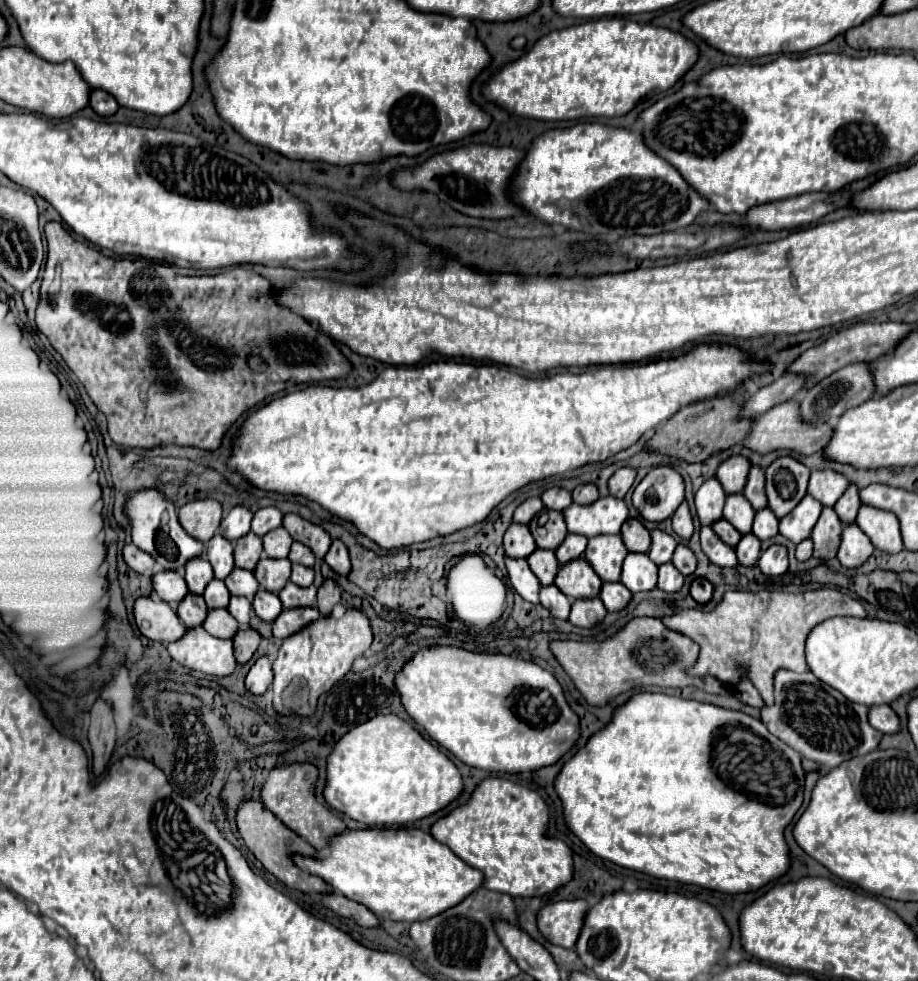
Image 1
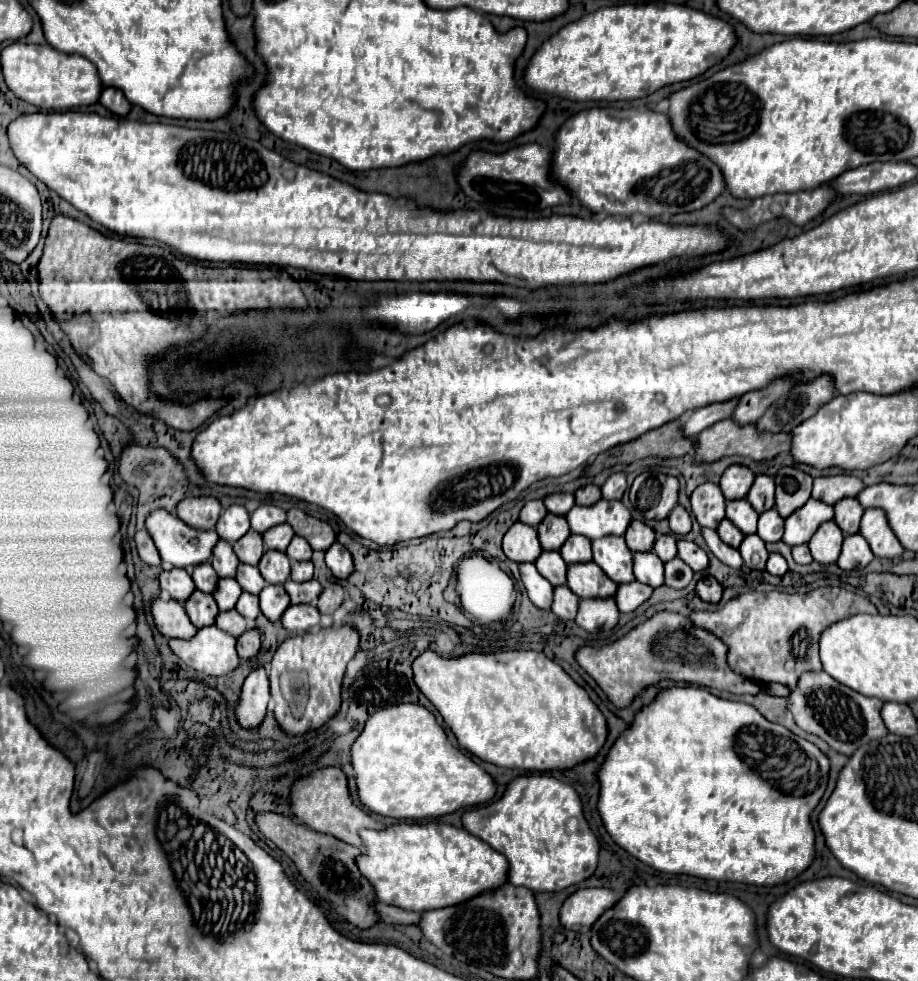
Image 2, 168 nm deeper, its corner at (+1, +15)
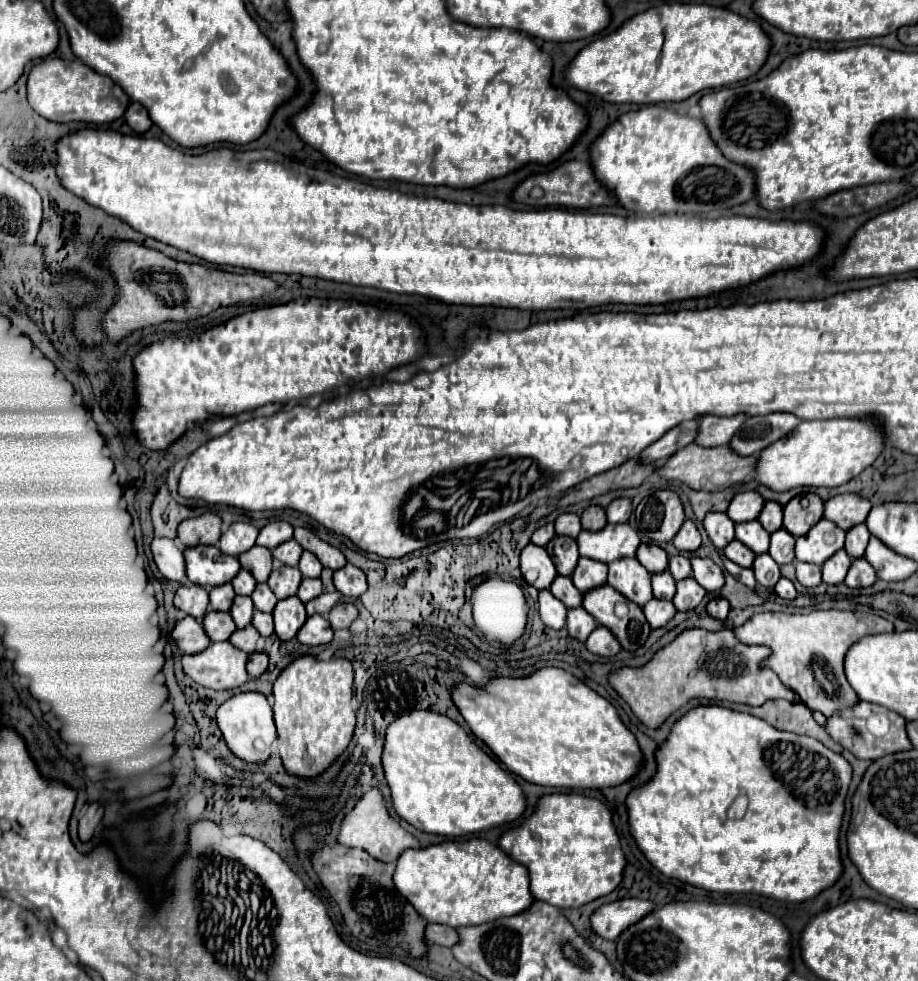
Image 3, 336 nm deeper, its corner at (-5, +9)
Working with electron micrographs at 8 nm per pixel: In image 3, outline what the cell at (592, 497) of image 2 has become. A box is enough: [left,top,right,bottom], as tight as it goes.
[582,506,608,532]

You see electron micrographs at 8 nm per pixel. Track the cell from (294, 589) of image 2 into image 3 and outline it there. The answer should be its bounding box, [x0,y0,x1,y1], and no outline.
[306,592,342,616]

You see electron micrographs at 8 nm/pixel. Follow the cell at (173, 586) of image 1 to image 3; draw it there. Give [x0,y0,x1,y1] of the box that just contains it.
[174,584,208,618]

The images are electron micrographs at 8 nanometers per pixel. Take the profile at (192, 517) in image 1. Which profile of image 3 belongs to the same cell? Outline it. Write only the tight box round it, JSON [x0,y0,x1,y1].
[178,512,222,548]

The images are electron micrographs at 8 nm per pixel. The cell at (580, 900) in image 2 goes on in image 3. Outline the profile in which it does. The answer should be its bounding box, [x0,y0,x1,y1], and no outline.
[590,898,656,940]

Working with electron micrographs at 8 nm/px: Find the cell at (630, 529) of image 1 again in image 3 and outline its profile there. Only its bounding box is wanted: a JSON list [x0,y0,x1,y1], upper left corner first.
[636,544,668,574]

